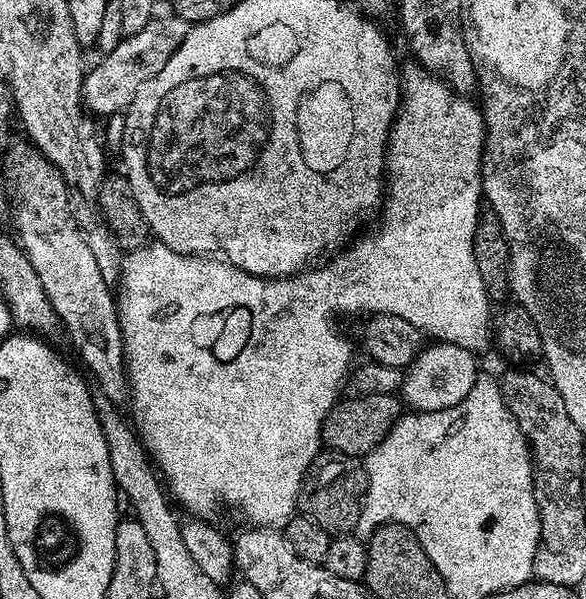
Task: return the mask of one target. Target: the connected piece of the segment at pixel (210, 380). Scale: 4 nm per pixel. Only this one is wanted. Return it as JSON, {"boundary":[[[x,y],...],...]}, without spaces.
{"boundary":[[[409,63],[402,69],[402,100],[400,102],[400,112],[396,114],[396,119],[392,123],[392,133],[388,137],[388,151],[386,154],[386,196],[382,202],[382,212],[379,214],[380,226],[377,227],[376,233],[368,233],[365,237],[357,236],[343,251],[337,252],[331,258],[329,265],[321,264],[319,267],[309,267],[291,277],[255,277],[236,269],[233,265],[229,265],[227,261],[213,259],[210,257],[194,257],[186,253],[179,253],[170,247],[159,243],[149,243],[143,245],[140,249],[131,250],[120,262],[120,275],[118,278],[118,286],[120,285],[120,293],[118,289],[118,300],[116,302],[116,311],[120,316],[120,335],[124,340],[124,368],[128,370],[128,387],[130,390],[130,405],[136,410],[133,411],[131,420],[141,425],[144,429],[156,429],[156,446],[150,449],[150,457],[154,462],[155,468],[166,478],[166,489],[169,494],[174,495],[174,501],[177,506],[181,505],[184,509],[189,509],[189,514],[204,515],[200,513],[208,513],[212,509],[212,505],[229,505],[232,509],[241,509],[246,516],[249,517],[251,524],[256,527],[283,527],[287,525],[289,519],[297,512],[296,500],[300,494],[300,488],[305,477],[308,476],[309,469],[316,464],[321,456],[322,438],[324,435],[324,420],[328,412],[336,406],[336,402],[341,400],[342,393],[339,389],[345,388],[346,382],[350,377],[350,370],[353,368],[352,361],[352,345],[336,330],[336,313],[364,313],[363,315],[375,315],[377,313],[385,313],[386,315],[394,315],[398,319],[406,319],[406,323],[414,323],[414,327],[421,329],[425,335],[432,333],[437,342],[456,341],[459,333],[484,333],[490,329],[490,315],[488,317],[488,305],[490,306],[490,298],[486,287],[482,283],[482,275],[478,275],[478,263],[474,263],[474,231],[482,224],[480,217],[480,205],[482,209],[482,190],[480,188],[480,168],[482,167],[482,155],[484,154],[484,115],[483,112],[475,104],[474,106],[466,103],[467,101],[461,94],[455,93],[444,81],[439,81],[432,74],[427,73],[423,66]]]}

